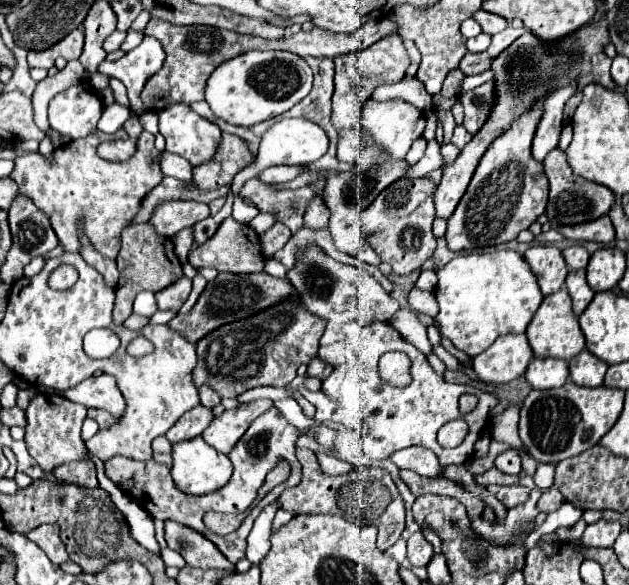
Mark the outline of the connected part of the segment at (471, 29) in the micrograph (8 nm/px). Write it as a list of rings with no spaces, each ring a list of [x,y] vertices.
[[[467,18],[467,20],[461,24],[461,34],[463,34],[465,38],[473,38],[473,36],[481,34],[481,26],[479,26],[473,18]]]

